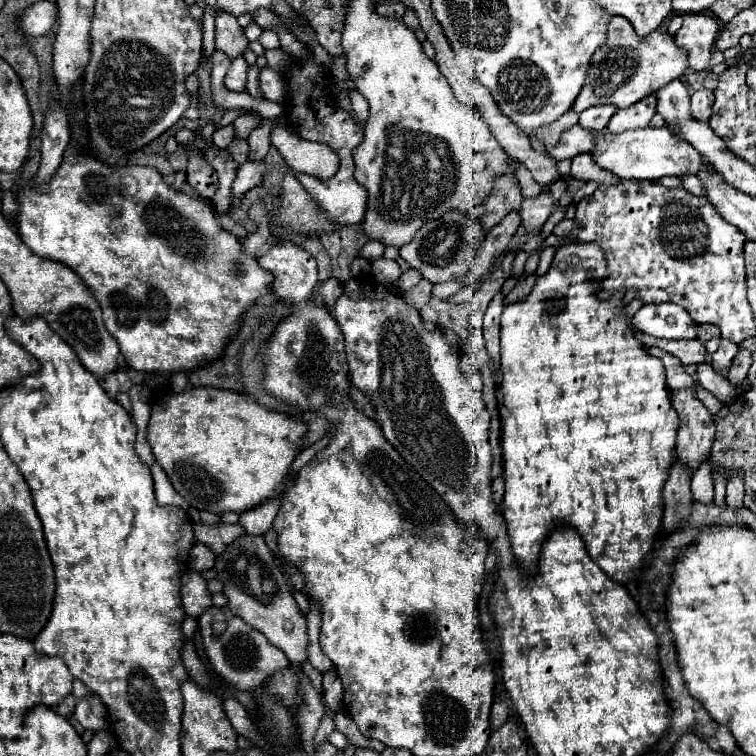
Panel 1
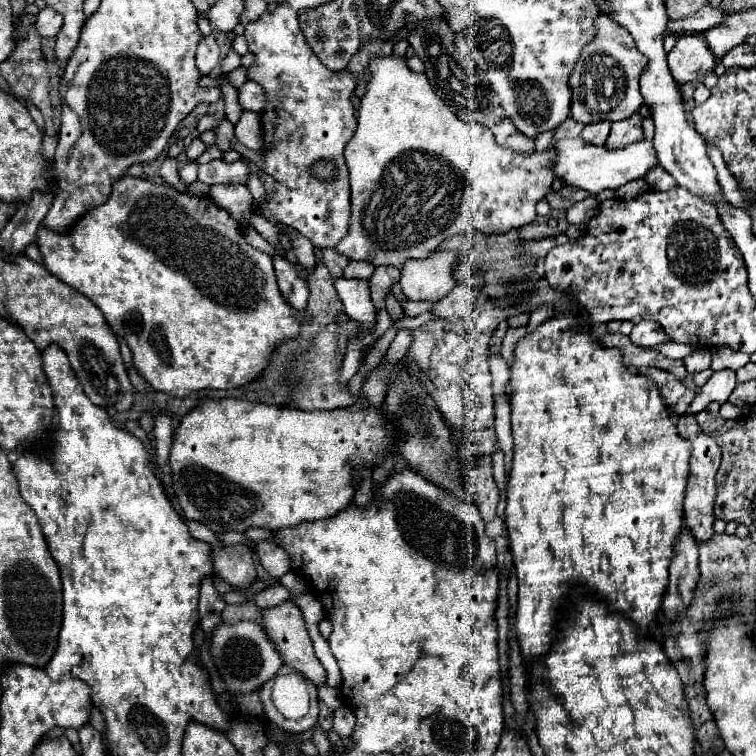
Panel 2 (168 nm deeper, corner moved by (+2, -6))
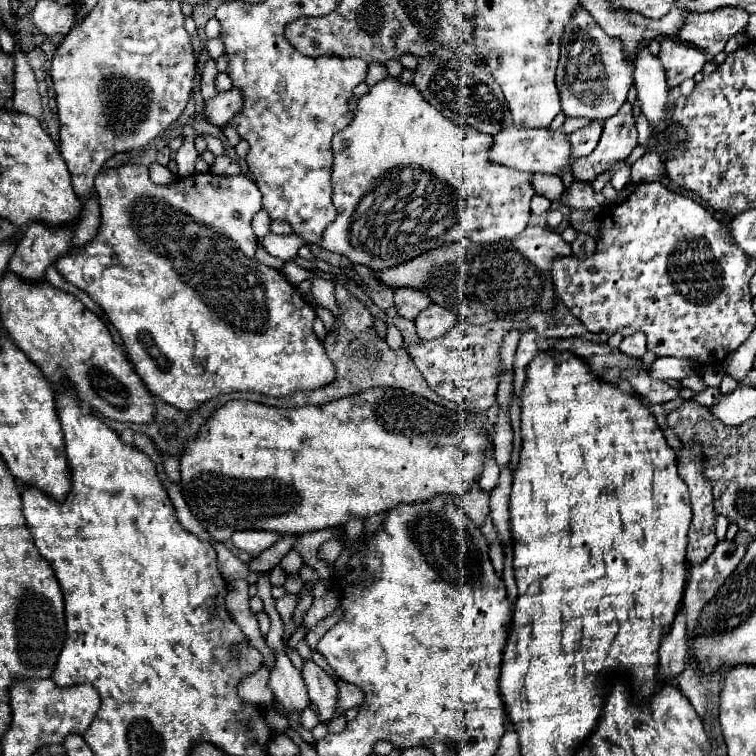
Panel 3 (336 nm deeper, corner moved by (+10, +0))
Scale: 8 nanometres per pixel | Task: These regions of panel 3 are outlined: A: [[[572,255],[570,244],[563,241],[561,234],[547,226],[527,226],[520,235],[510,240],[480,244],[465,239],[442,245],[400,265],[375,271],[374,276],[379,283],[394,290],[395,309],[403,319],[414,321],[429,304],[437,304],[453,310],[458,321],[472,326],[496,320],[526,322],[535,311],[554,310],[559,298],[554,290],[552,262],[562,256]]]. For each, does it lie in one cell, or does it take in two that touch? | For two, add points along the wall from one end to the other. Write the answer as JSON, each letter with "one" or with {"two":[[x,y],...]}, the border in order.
{"A":{"two":[[393,289],[401,287],[416,288],[432,303]]}}

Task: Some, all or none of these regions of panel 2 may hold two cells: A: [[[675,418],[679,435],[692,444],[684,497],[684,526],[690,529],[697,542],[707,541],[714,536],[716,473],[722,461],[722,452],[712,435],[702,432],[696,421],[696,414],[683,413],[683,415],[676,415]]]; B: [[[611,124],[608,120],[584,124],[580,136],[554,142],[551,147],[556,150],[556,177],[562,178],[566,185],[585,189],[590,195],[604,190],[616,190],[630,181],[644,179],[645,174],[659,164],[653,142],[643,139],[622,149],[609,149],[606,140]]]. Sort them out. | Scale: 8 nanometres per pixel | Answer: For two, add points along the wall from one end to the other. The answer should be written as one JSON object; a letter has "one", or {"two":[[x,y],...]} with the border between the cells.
{"A":"one","B":{"two":[[579,136],[593,144],[605,144]]}}

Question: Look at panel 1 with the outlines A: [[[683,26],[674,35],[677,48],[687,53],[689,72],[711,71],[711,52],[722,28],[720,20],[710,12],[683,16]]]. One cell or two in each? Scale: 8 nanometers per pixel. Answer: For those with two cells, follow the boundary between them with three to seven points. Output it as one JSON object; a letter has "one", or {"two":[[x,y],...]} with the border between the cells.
{"A":"one"}

